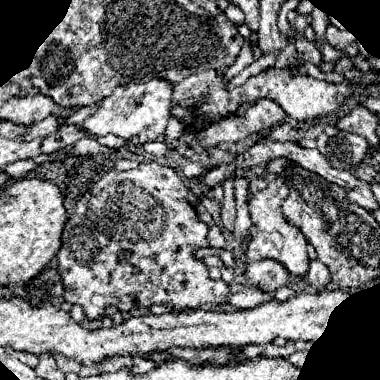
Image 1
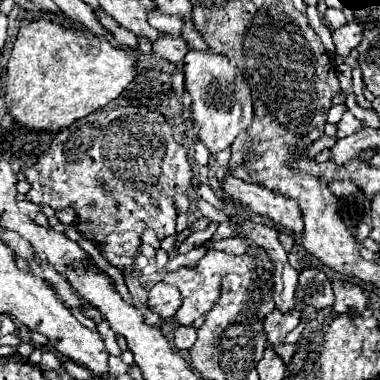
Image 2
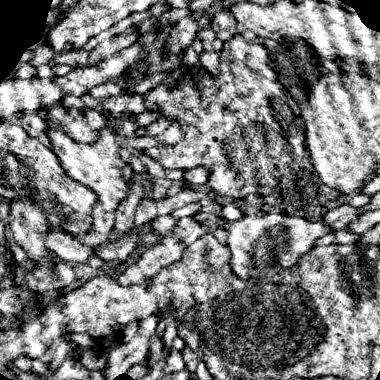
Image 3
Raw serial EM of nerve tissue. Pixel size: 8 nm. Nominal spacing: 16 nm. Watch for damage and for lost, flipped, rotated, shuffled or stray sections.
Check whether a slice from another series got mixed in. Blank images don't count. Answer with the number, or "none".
none

